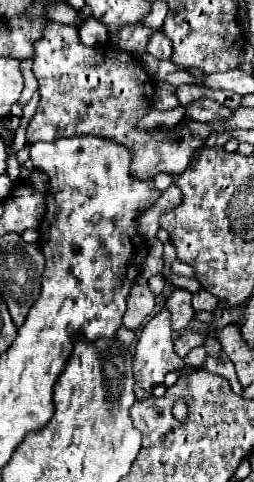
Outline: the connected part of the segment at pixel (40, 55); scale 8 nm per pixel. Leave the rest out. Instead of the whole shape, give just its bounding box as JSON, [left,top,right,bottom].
[28,23,212,179]

